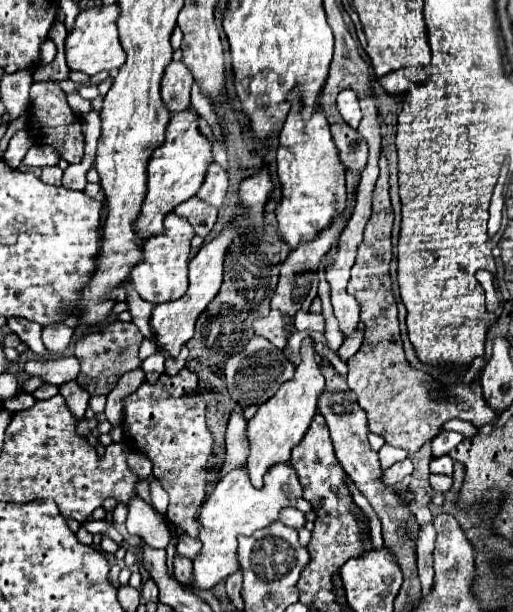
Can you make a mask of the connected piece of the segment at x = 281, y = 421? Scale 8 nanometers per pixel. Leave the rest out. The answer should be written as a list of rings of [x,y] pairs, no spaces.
[[[310,339],[304,341],[302,349],[302,363],[296,367],[294,379],[286,381],[278,393],[266,401],[266,405],[258,407],[258,413],[248,421],[248,429],[246,429],[246,437],[250,443],[250,453],[246,459],[246,467],[248,467],[248,475],[254,487],[262,487],[262,477],[264,473],[278,463],[288,463],[290,461],[290,451],[294,445],[300,443],[300,439],[304,437],[304,433],[308,431],[314,415],[316,415],[316,405],[318,405],[318,397],[324,391],[324,375],[320,371],[320,359],[316,357],[314,345]]]

